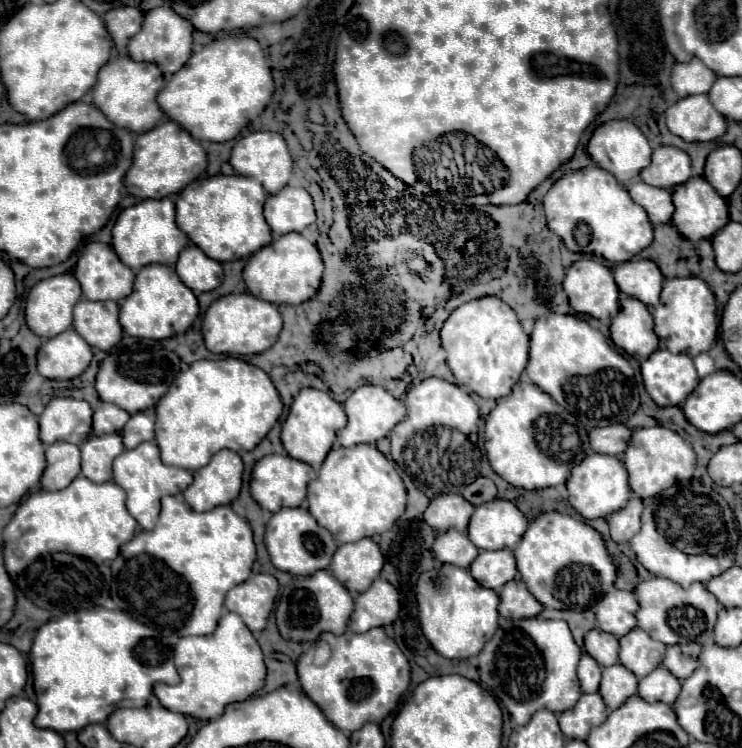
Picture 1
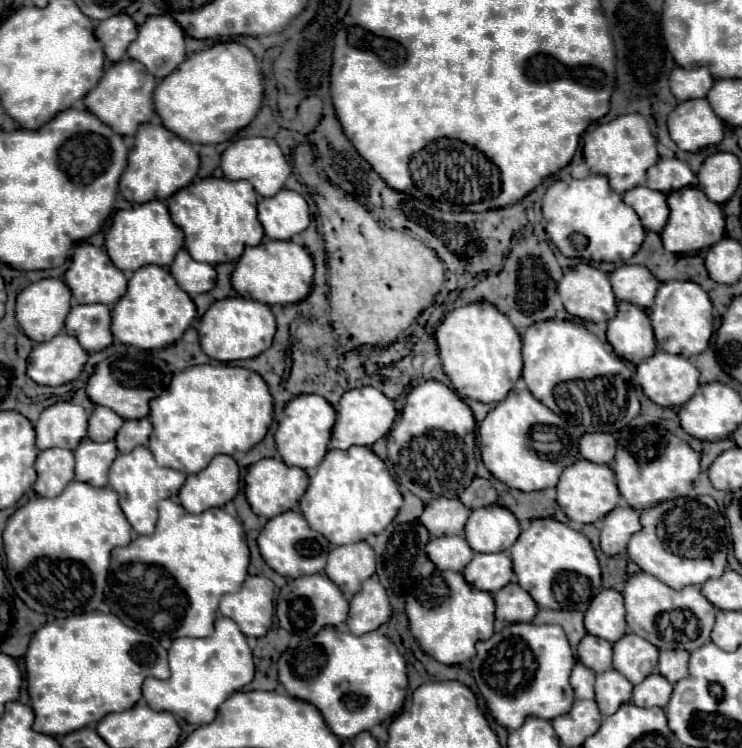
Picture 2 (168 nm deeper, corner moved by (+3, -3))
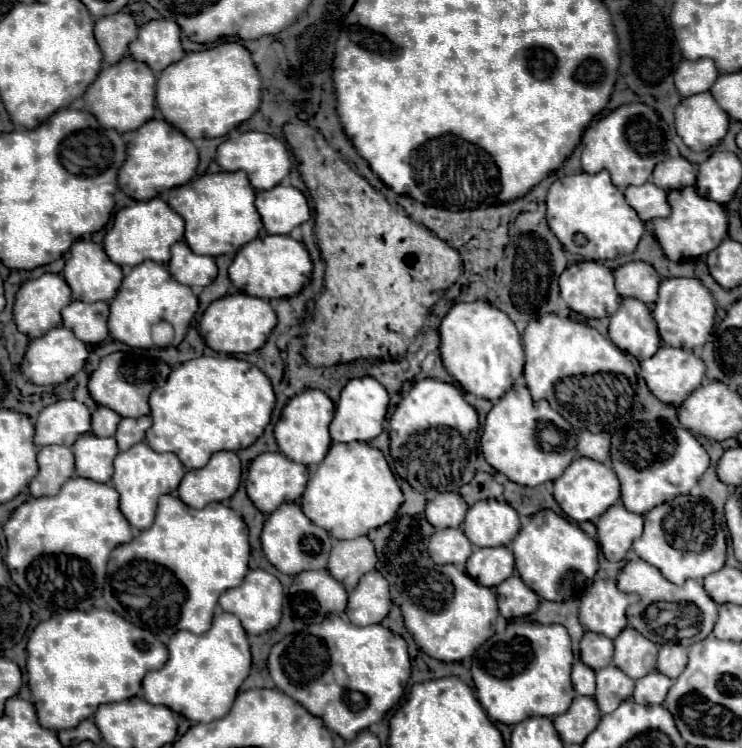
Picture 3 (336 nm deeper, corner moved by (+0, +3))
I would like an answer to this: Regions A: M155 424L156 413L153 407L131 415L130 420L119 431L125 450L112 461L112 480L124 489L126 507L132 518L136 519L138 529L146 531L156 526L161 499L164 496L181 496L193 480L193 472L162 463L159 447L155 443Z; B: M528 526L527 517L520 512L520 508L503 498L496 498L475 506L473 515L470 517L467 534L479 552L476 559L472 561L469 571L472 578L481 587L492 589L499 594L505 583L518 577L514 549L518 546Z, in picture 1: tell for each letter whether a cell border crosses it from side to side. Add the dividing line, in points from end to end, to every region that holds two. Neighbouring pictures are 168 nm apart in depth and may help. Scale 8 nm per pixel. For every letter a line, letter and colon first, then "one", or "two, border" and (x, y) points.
A: two, border (154, 442), (151, 440), (140, 442), (133, 448), (125, 450)
B: two, border (479, 550), (509, 548), (513, 552)

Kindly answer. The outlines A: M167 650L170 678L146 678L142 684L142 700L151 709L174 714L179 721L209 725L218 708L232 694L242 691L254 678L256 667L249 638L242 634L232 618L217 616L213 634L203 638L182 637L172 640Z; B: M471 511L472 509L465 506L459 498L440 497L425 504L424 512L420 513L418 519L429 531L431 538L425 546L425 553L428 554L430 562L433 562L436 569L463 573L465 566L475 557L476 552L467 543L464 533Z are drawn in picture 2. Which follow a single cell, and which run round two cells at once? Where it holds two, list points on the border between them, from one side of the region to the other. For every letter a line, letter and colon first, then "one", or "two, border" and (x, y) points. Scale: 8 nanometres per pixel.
A: one
B: two, border (464, 536), (461, 534), (441, 534), (431, 538)

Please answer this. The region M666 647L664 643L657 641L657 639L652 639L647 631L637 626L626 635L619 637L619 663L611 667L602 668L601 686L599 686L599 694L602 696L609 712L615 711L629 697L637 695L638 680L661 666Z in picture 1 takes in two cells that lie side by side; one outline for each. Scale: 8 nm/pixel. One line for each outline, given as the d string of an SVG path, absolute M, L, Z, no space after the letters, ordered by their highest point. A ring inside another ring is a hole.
M636 628L619 637L619 662L632 671L638 679L661 666L666 645L652 639L647 631Z
M620 662L611 667L602 668L599 694L609 712L615 711L629 697L637 695L638 680L636 675L633 675L632 671Z

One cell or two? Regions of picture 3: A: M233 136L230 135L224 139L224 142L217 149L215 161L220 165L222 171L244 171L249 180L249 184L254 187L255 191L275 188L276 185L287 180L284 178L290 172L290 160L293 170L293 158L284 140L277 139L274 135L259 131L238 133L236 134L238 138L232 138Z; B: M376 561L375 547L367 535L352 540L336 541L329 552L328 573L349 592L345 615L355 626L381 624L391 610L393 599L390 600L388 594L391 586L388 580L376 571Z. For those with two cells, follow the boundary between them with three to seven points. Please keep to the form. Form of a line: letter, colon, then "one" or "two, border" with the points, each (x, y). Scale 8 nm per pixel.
A: one
B: two, border (374, 569), (366, 572), (349, 592)

